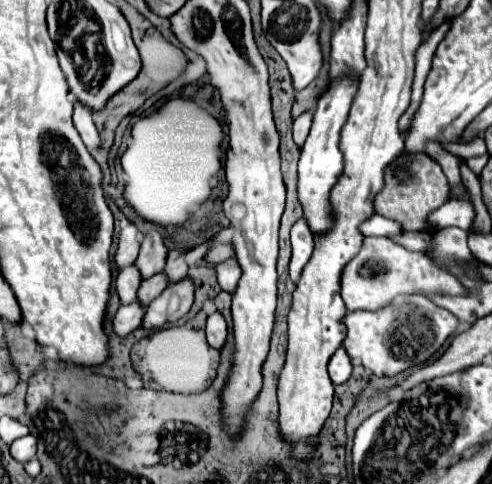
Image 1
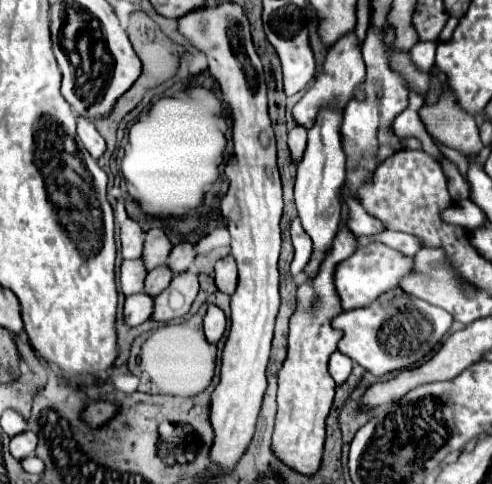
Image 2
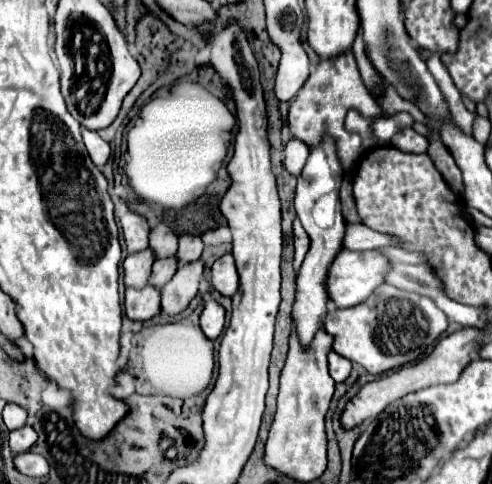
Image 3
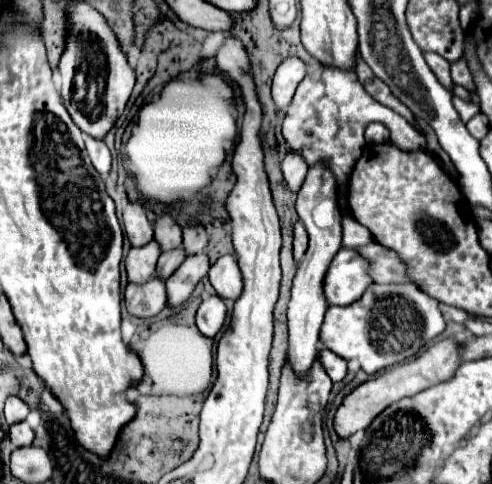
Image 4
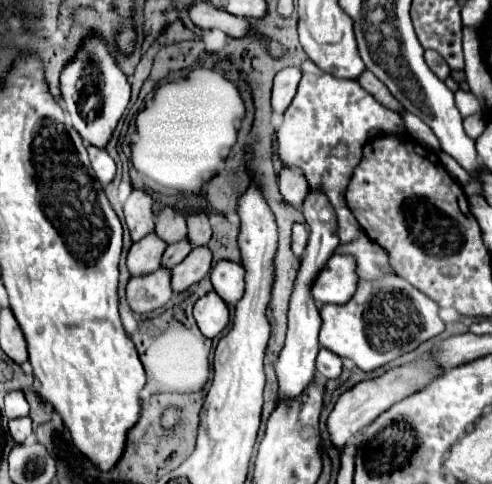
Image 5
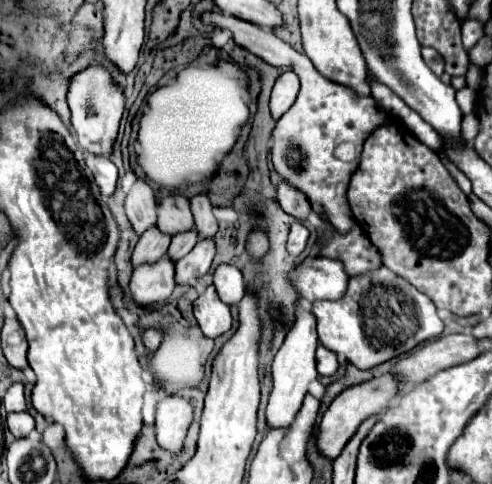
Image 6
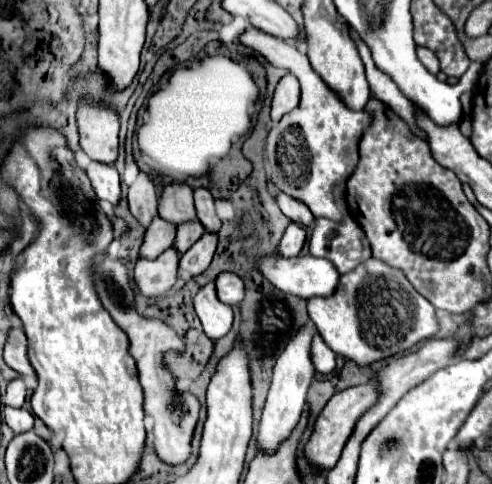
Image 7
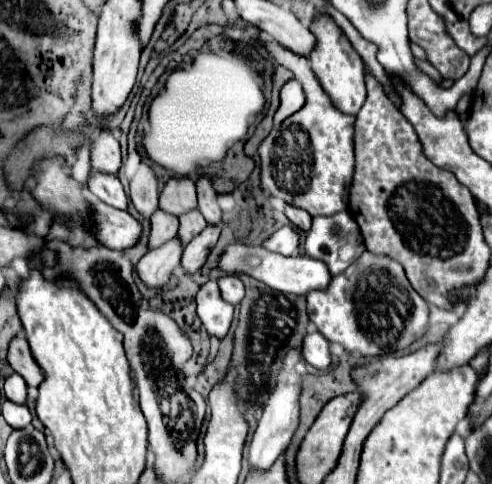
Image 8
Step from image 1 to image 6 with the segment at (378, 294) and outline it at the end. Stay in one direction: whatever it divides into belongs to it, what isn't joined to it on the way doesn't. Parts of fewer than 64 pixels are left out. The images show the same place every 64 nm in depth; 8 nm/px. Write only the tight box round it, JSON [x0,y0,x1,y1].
[288,258,348,302]

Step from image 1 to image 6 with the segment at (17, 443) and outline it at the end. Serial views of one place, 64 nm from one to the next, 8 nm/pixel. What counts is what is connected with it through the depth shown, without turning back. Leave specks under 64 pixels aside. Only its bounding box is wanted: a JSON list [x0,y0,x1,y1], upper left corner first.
[8,412,34,438]

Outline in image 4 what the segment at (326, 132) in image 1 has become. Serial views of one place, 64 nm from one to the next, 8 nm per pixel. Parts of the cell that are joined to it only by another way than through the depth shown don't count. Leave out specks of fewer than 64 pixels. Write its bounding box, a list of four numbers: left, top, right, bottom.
[286,164,342,380]

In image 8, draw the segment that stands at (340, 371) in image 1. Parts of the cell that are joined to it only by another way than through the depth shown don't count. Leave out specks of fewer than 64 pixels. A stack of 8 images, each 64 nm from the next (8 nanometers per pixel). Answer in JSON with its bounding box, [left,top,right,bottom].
[302,332,330,370]

